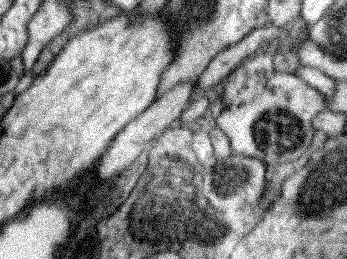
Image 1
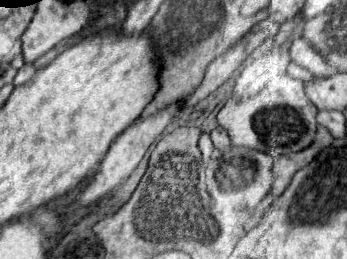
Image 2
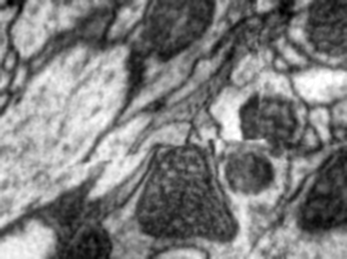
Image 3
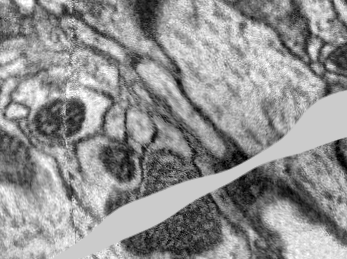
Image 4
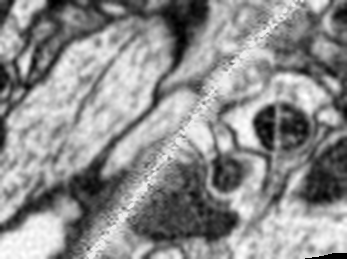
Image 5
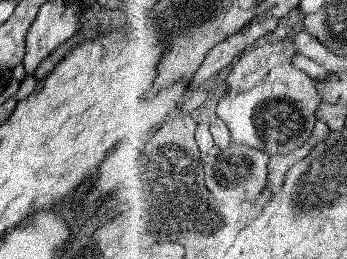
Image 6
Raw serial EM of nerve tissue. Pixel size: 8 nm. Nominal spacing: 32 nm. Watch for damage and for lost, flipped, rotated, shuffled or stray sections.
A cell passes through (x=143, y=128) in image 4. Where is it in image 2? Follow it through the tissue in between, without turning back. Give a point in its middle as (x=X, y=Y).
(x=205, y=146)

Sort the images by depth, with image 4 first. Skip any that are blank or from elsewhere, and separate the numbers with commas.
4, 5, 1, 6, 2, 3

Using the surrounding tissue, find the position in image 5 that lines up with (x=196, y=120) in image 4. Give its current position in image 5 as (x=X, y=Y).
(x=145, y=128)

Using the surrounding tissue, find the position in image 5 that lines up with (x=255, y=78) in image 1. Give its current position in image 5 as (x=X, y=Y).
(x=258, y=70)

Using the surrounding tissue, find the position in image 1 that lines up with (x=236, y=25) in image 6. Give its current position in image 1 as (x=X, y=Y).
(x=236, y=33)

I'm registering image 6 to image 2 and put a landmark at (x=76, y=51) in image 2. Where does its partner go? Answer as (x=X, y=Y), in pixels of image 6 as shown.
(x=76, y=59)

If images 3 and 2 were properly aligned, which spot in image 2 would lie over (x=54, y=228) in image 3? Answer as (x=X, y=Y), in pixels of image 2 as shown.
(x=36, y=235)

